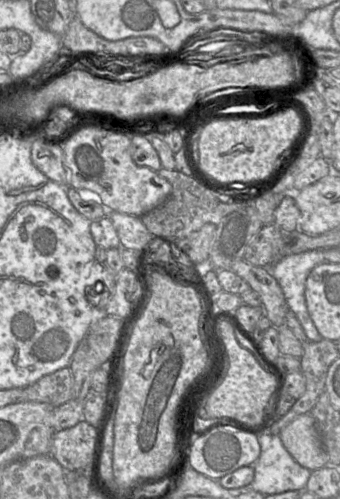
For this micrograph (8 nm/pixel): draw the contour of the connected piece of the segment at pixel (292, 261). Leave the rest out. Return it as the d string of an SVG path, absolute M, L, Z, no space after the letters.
M316 249L286 256L269 266L271 274L282 289L289 309L296 315L311 342L319 342L323 337L309 315L305 286L312 269L324 262L324 249Z

